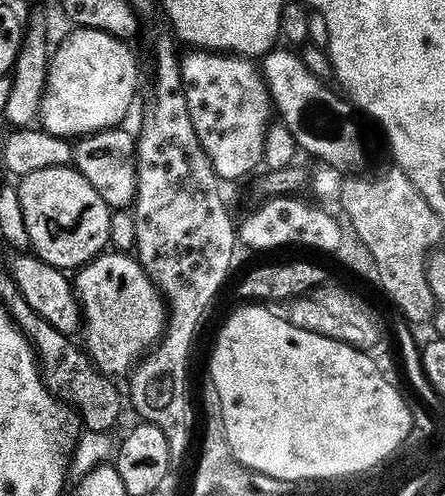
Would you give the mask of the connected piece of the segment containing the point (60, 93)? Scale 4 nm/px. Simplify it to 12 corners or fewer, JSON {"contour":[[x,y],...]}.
{"contour":[[77,27],[55,45],[39,123],[120,128],[140,88],[131,43]]}

